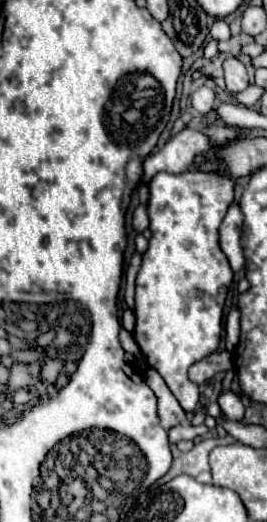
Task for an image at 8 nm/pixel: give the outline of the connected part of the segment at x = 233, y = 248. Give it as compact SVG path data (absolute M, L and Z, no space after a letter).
M229 206L227 216L223 218L223 224L219 228L219 244L233 272L239 272L245 264L241 248L241 226L243 226L243 214L239 206Z

